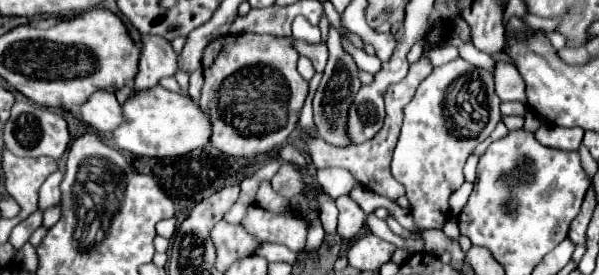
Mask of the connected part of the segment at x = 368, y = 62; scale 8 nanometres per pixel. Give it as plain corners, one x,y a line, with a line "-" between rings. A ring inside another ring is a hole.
341,35
341,45
343,45
343,49
355,59
355,63
357,63
357,67
359,67
361,71
367,71
367,73
375,75
375,73
381,69
381,61
379,61
375,55
367,55
363,49
357,49
357,47
349,41
347,35

